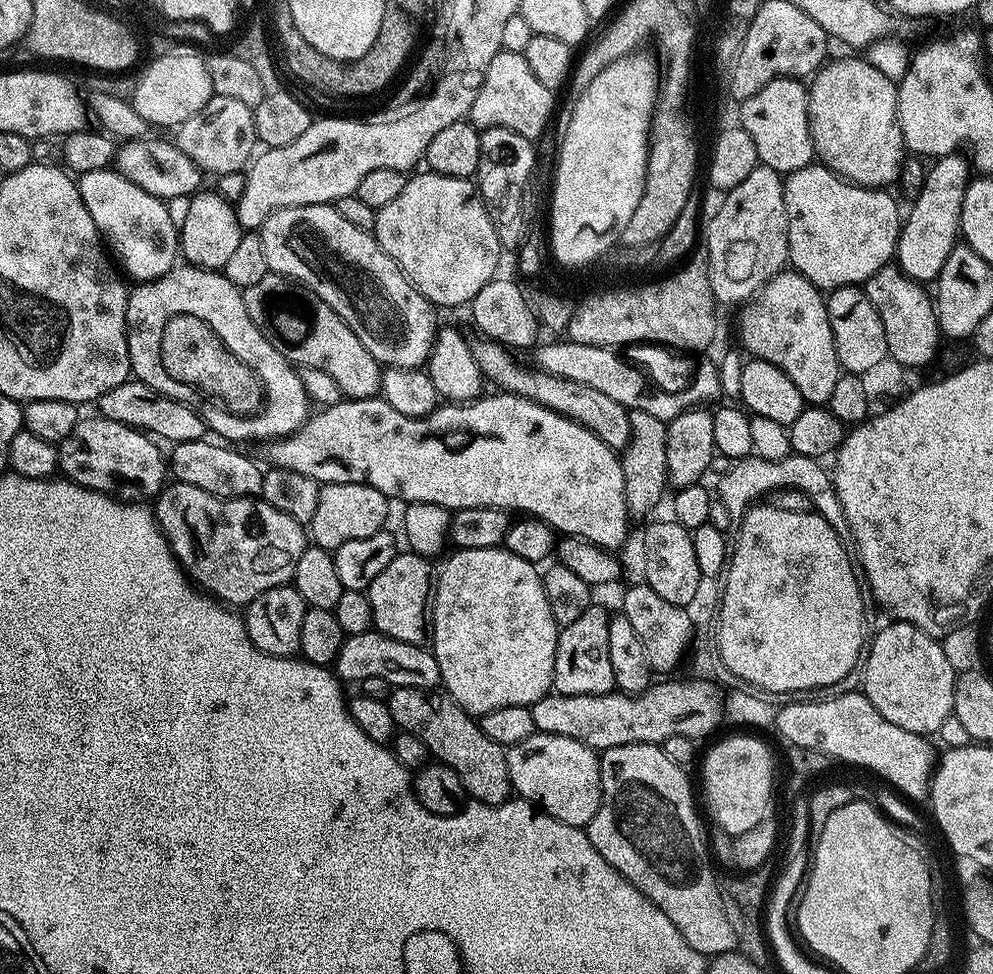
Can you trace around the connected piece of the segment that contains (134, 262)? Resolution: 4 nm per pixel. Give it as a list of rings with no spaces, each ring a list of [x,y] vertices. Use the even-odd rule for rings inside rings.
[[[111,167],[79,173],[78,183],[82,202],[86,202],[86,210],[90,210],[90,218],[94,218],[94,226],[99,230],[107,251],[125,273],[128,271],[133,276],[133,281],[158,280],[177,267],[180,251],[178,224],[175,219],[172,221],[172,216],[168,213],[169,205],[165,201],[158,199],[154,194],[146,194],[142,186],[130,182],[130,178]]]

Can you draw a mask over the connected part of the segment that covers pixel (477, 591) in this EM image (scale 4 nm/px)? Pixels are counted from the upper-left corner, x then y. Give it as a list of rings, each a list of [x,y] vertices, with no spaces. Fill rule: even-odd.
[[[503,546],[482,550],[462,548],[451,554],[435,577],[434,603],[430,608],[430,650],[436,655],[443,691],[476,718],[490,710],[502,710],[502,706],[531,706],[549,695],[552,688],[558,635],[537,565],[518,558],[518,554]]]

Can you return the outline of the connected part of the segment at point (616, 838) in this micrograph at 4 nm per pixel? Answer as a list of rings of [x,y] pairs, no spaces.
[[[658,744],[614,746],[613,748],[603,749],[599,753],[599,757],[600,805],[598,806],[598,814],[594,814],[594,818],[586,829],[594,850],[598,850],[598,854],[602,858],[606,858],[606,862],[610,862],[610,866],[614,866],[614,870],[618,870],[618,874],[626,877],[643,896],[650,898],[650,902],[654,902],[658,906],[658,910],[662,910],[662,914],[666,914],[666,918],[670,918],[670,922],[674,922],[678,934],[682,934],[682,938],[686,938],[686,942],[690,942],[690,946],[694,950],[698,950],[705,958],[721,956],[723,952],[733,951],[737,947],[735,928],[733,923],[730,922],[726,906],[723,905],[722,888],[718,880],[716,884],[716,872],[712,869],[711,858],[708,857],[710,840],[707,835],[704,837],[704,824],[700,821],[699,814],[696,813],[696,800],[692,797],[692,784],[688,781],[687,776],[689,773],[674,762],[670,762],[670,758],[666,758],[663,747]]]

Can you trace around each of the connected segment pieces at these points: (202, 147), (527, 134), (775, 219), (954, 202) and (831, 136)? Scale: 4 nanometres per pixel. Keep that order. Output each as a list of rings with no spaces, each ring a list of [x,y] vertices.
[[[213,95],[198,114],[179,125],[176,134],[174,143],[180,147],[182,154],[189,156],[205,173],[217,172],[220,176],[228,176],[240,167],[243,169],[253,159],[258,148],[254,108],[230,97]]]
[[[502,50],[486,70],[482,90],[478,90],[478,98],[474,98],[470,120],[477,129],[509,128],[522,134],[522,138],[536,142],[549,127],[547,124],[552,116],[552,96],[553,89],[538,82],[538,77],[534,70],[530,70],[530,62],[526,62],[523,52]]]
[[[758,164],[745,181],[725,193],[723,200],[704,224],[711,288],[719,305],[743,305],[762,292],[789,261],[789,219],[783,175]]]
[[[941,155],[939,159],[935,161],[936,165],[931,165],[928,168],[928,173],[926,174],[926,182],[922,182],[922,186],[920,187],[920,193],[917,194],[916,197],[911,201],[912,209],[907,209],[906,219],[903,221],[900,237],[898,238],[898,242],[896,243],[896,254],[894,257],[895,263],[898,265],[901,272],[907,274],[911,280],[917,282],[934,282],[940,277],[940,271],[942,270],[942,266],[946,266],[946,258],[950,258],[950,250],[955,248],[958,243],[958,237],[960,236],[960,215],[962,214],[962,198],[964,197],[964,192],[968,189],[968,181],[970,179],[970,173],[968,173],[968,168],[970,172],[970,164],[967,159],[964,160],[960,156],[944,156]]]
[[[848,54],[845,60],[833,59],[825,63],[815,73],[808,88],[808,117],[810,118],[810,134],[812,145],[816,147],[819,163],[835,172],[845,180],[861,184],[863,188],[887,189],[888,184],[895,185],[900,178],[900,168],[906,159],[906,149],[902,130],[896,122],[896,89],[897,85],[882,70],[874,70],[867,59],[856,54]]]

